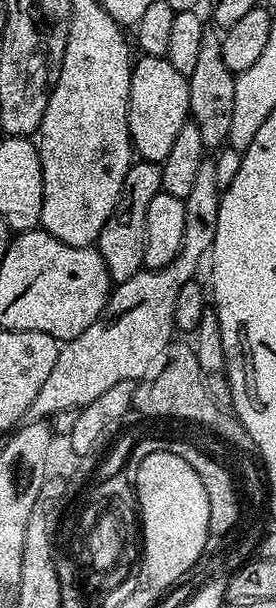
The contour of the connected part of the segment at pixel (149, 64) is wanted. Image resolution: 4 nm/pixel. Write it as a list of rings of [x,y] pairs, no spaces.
[[[151,54],[139,57],[130,71],[130,103],[128,104],[128,128],[133,153],[141,161],[166,161],[168,151],[180,133],[180,128],[190,118],[190,101],[187,75],[176,72],[165,56],[157,58]]]

